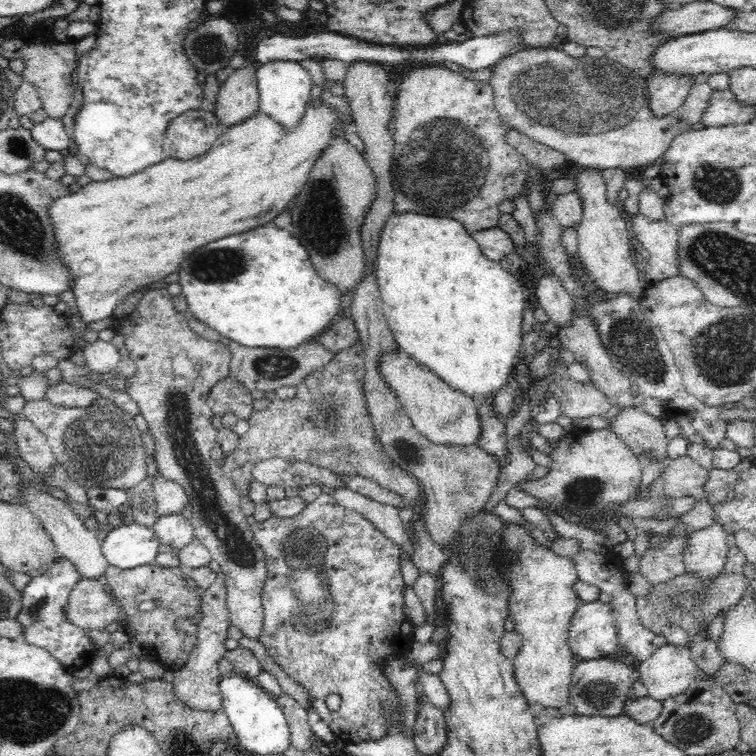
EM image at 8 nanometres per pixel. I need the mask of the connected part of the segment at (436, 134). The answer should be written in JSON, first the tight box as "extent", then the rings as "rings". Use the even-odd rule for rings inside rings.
{"extent":[392,65,531,232],"rings":[[[443,65],[414,66],[399,84],[392,109],[395,144],[392,160],[393,212],[453,218],[469,232],[497,227],[498,218],[502,215],[499,204],[525,188],[531,166],[526,157],[504,138],[506,126],[495,109],[492,85],[470,80]]]}

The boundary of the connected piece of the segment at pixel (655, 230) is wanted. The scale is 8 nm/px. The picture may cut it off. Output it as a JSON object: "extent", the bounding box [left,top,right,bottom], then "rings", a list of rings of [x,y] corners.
{"extent":[632,213,682,284],"rings":[[[640,213],[634,215],[632,226],[634,234],[640,242],[639,245],[646,248],[650,253],[650,258],[642,265],[643,279],[651,284],[662,282],[662,280],[672,278],[672,276],[682,276],[678,273],[677,246],[679,232],[676,227],[670,225],[665,218],[652,221]]]}

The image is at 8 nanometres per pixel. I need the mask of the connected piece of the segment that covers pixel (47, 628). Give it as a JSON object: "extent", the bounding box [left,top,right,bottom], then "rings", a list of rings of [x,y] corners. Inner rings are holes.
{"extent":[16,555,98,670],"rings":[[[59,555],[46,569],[48,570],[42,575],[32,578],[21,592],[22,606],[16,618],[24,629],[20,638],[26,644],[47,650],[62,666],[70,670],[80,670],[90,665],[98,650],[90,639],[88,631],[72,625],[64,615],[70,592],[82,578],[74,565]]]}

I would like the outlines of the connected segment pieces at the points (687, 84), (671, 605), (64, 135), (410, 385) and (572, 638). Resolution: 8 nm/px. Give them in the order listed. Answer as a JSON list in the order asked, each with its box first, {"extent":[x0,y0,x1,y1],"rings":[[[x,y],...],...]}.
[{"extent":[648,74,710,118],"rings":[[[658,74],[648,78],[649,105],[651,114],[662,118],[674,112],[686,100],[691,86],[696,81],[707,81],[710,76],[678,76]]]},{"extent":[636,546,749,646],"rings":[[[736,546],[729,548],[723,572],[711,579],[698,579],[692,573],[680,573],[672,580],[653,584],[647,596],[636,599],[636,608],[642,624],[650,631],[667,638],[668,644],[690,646],[692,636],[708,628],[716,614],[727,613],[742,598],[749,578],[743,573],[748,563]]]},{"extent":[31,118,71,153],"rings":[[[45,118],[42,122],[33,123],[31,129],[32,138],[45,150],[57,150],[61,153],[66,153],[69,150],[71,133],[66,130],[61,119]]]},{"extent":[378,349,481,445],"rings":[[[400,349],[381,354],[378,363],[386,384],[395,392],[413,425],[437,445],[475,445],[481,431],[478,401],[446,384],[435,372]]]},{"extent":[569,603,618,660],"rings":[[[580,603],[570,622],[569,647],[580,660],[599,659],[618,648],[618,631],[609,603]]]}]

